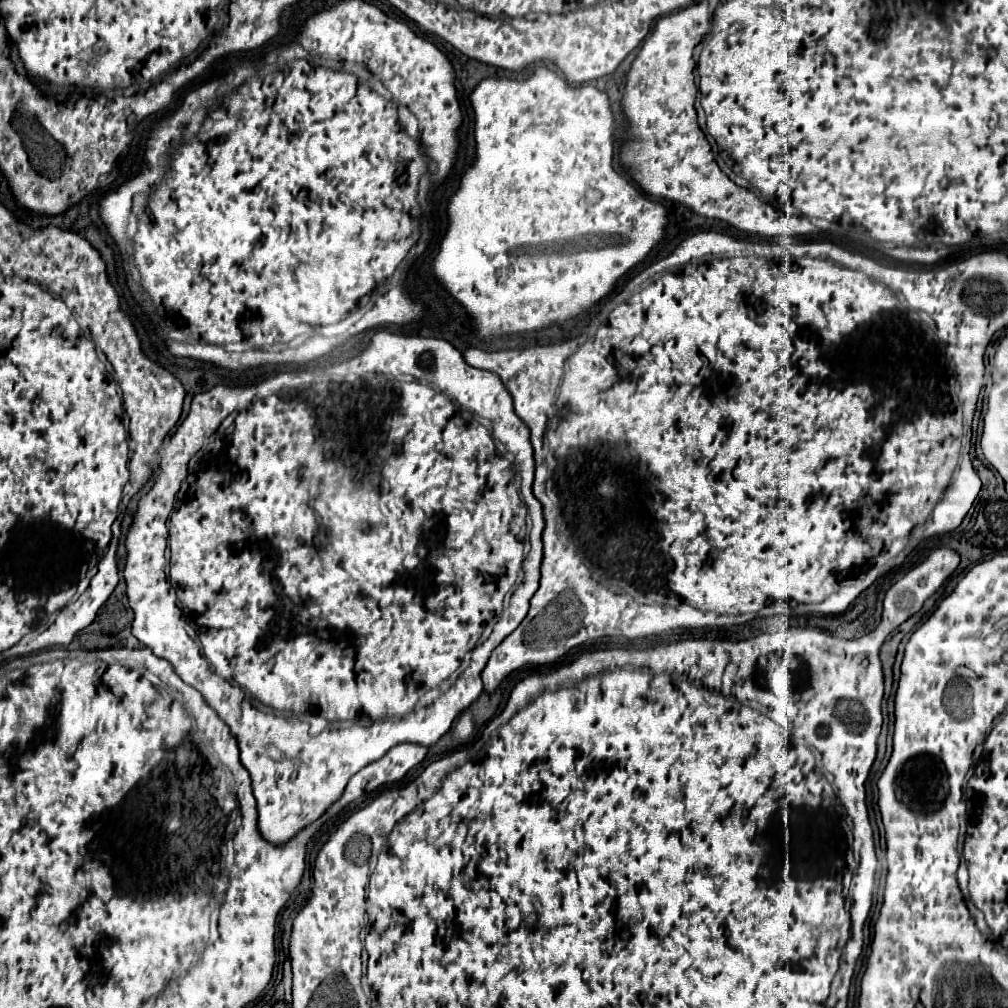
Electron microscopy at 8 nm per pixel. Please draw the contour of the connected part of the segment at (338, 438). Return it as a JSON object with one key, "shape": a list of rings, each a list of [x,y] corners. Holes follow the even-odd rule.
{"shape":[[[377,330],[377,331],[376,331],[376,332],[375,332],[375,333],[374,333],[374,335],[373,335],[373,337],[372,337],[372,339],[371,339],[371,341],[370,341],[370,343],[368,343],[368,346],[367,346],[367,347],[366,347],[366,349],[362,349],[362,350],[360,350],[360,351],[359,351],[359,353],[358,353],[358,354],[357,354],[357,355],[356,355],[356,357],[354,357],[354,358],[351,358],[351,357],[349,357],[349,343],[346,343],[346,344],[345,344],[345,345],[342,345],[342,346],[339,346],[339,347],[337,347],[337,350],[341,350],[341,360],[340,360],[340,361],[339,361],[339,360],[337,360],[337,361],[336,361],[336,362],[334,362],[334,363],[333,363],[333,365],[332,365],[332,367],[328,367],[328,369],[326,369],[326,368],[318,368],[318,369],[316,369],[316,371],[304,371],[304,370],[301,370],[301,371],[298,371],[298,370],[297,370],[297,371],[285,371],[285,372],[280,372],[280,373],[277,373],[277,374],[274,374],[274,375],[271,375],[271,376],[269,376],[269,377],[267,377],[267,380],[266,380],[266,378],[265,378],[265,379],[263,379],[263,380],[261,380],[261,382],[258,382],[258,383],[256,383],[256,384],[253,384],[253,385],[240,385],[240,387],[228,387],[228,385],[216,385],[216,387],[212,387],[212,389],[210,389],[210,391],[204,391],[204,393],[200,393],[200,395],[196,395],[196,397],[194,397],[194,399],[192,399],[192,407],[190,407],[190,413],[188,413],[188,417],[186,417],[186,419],[184,419],[184,421],[182,421],[182,425],[178,425],[178,429],[176,429],[176,431],[174,431],[174,435],[172,435],[172,437],[170,437],[170,439],[168,439],[168,443],[166,443],[166,445],[164,445],[164,449],[162,449],[162,451],[160,451],[160,463],[158,463],[158,471],[156,471],[156,483],[154,483],[154,487],[152,487],[152,489],[150,489],[150,491],[148,491],[148,493],[146,493],[146,495],[144,495],[144,497],[142,497],[142,499],[140,499],[140,501],[138,501],[138,509],[136,509],[136,513],[134,513],[134,519],[132,519],[132,525],[130,525],[130,531],[128,531],[128,537],[126,537],[126,567],[124,567],[124,573],[122,573],[122,575],[124,575],[124,581],[126,581],[126,587],[128,587],[128,591],[126,591],[126,593],[128,593],[128,603],[130,603],[130,607],[132,607],[132,611],[134,611],[134,623],[132,623],[132,635],[134,635],[134,637],[136,637],[136,639],[138,639],[138,641],[140,641],[140,643],[142,643],[142,645],[146,645],[146,647],[150,647],[150,649],[152,649],[152,651],[154,651],[154,655],[156,655],[156,657],[162,657],[162,659],[166,659],[166,661],[170,661],[170,663],[172,663],[172,667],[174,667],[174,671],[176,671],[176,673],[178,673],[178,675],[180,675],[180,679],[182,679],[182,681],[184,681],[184,683],[188,683],[188,685],[192,685],[192,687],[194,687],[194,689],[198,689],[198,691],[200,691],[200,693],[202,693],[202,695],[204,695],[204,699],[206,699],[206,703],[208,703],[208,705],[210,705],[210,707],[212,707],[212,709],[214,709],[214,711],[216,711],[216,713],[218,713],[218,717],[220,717],[220,719],[222,719],[222,721],[224,721],[224,723],[226,723],[226,725],[228,725],[228,727],[230,727],[230,731],[232,731],[232,735],[234,735],[234,737],[236,737],[236,739],[238,739],[238,747],[240,747],[240,763],[242,763],[242,765],[244,765],[244,767],[246,767],[246,771],[248,771],[248,773],[250,773],[250,779],[252,779],[252,791],[254,791],[254,797],[256,797],[256,803],[258,803],[258,829],[260,829],[260,835],[262,835],[262,837],[264,837],[264,839],[266,839],[266,841],[270,841],[270,843],[272,843],[272,845],[284,845],[284,843],[286,843],[286,841],[290,841],[290,839],[292,839],[292,837],[294,837],[294,835],[298,835],[298,833],[300,833],[300,831],[302,831],[302,829],[306,829],[306,827],[308,827],[308,825],[312,825],[312,823],[314,823],[314,821],[316,821],[316,819],[320,819],[320,817],[322,817],[322,815],[324,815],[324,813],[326,813],[326,809],[328,809],[328,807],[330,807],[330,805],[332,805],[332,803],[336,803],[336,801],[338,801],[338,799],[340,799],[340,797],[342,797],[342,793],[344,793],[344,787],[346,787],[346,783],[348,783],[348,779],[350,779],[350,777],[352,777],[352,775],[356,775],[356,773],[358,773],[358,771],[360,771],[360,769],[362,769],[362,767],[366,767],[366,765],[370,765],[370,763],[372,763],[372,761],[378,761],[378,759],[380,759],[380,757],[384,757],[384,755],[386,755],[386,753],[388,753],[388,751],[390,751],[390,749],[392,749],[392,747],[394,747],[394,745],[400,745],[400,743],[416,743],[416,745],[424,745],[424,747],[430,747],[430,745],[434,745],[434,743],[436,743],[436,741],[438,741],[438,739],[440,739],[440,737],[442,737],[442,735],[444,735],[444,733],[446,733],[446,731],[448,731],[448,729],[450,729],[450,727],[452,727],[452,723],[454,723],[454,719],[456,719],[456,717],[458,717],[458,715],[460,715],[460,711],[464,711],[464,709],[466,709],[466,707],[468,707],[468,705],[470,705],[470,703],[472,703],[472,701],[476,701],[476,699],[478,699],[478,695],[480,695],[480,693],[482,693],[482,679],[480,679],[480,673],[482,673],[482,669],[484,669],[484,667],[486,667],[486,661],[488,661],[488,657],[490,657],[490,653],[492,653],[492,651],[494,651],[494,647],[496,647],[496,645],[500,645],[500,643],[502,643],[502,639],[504,639],[504,637],[506,637],[506,635],[510,635],[510,633],[512,633],[512,631],[514,631],[514,629],[516,629],[516,627],[518,627],[518,625],[520,625],[520,623],[522,623],[522,619],[524,619],[524,617],[526,617],[526,613],[528,613],[528,601],[530,601],[530,597],[532,597],[532,595],[534,595],[534,593],[536,593],[536,589],[538,589],[538,579],[540,579],[540,561],[542,561],[542,539],[540,539],[540,537],[542,537],[542,531],[544,531],[544,515],[542,515],[542,505],[540,505],[540,503],[538,503],[538,499],[536,499],[536,497],[534,497],[534,493],[532,493],[532,479],[534,479],[534,457],[532,457],[532,445],[530,445],[530,439],[528,439],[528,427],[526,427],[526,423],[524,423],[524,421],[522,421],[522,419],[520,419],[520,417],[518,417],[518,415],[516,415],[516,413],[514,413],[514,407],[512,407],[512,397],[510,397],[510,393],[508,393],[508,391],[506,391],[506,387],[504,387],[504,385],[502,385],[502,381],[500,381],[500,377],[498,377],[498,375],[494,375],[494,373],[490,373],[490,371],[482,371],[482,369],[474,369],[474,367],[470,367],[470,365],[468,365],[468,363],[464,363],[464,359],[462,359],[462,355],[460,355],[460,351],[458,351],[458,349],[456,349],[456,347],[452,347],[452,345],[450,345],[450,343],[448,343],[448,341],[444,341],[444,339],[434,339],[434,337],[414,337],[414,335],[396,335],[396,333],[395,333],[395,332],[391,332],[391,331],[387,331],[387,330]],[[318,391],[320,391],[320,403],[318,403],[318,405],[316,405],[316,401],[312,401],[312,399],[316,399],[316,393],[318,393]],[[234,409],[236,409],[236,419],[234,419],[234,421],[232,421],[232,423],[230,423],[230,425],[228,425],[228,427],[226,427],[226,429],[224,429],[224,431],[222,431],[222,433],[218,433],[218,435],[216,435],[216,439],[214,439],[214,441],[212,441],[212,443],[208,443],[208,453],[210,453],[210,459],[208,459],[208,465],[202,465],[202,467],[200,467],[200,471],[198,471],[198,473],[192,473],[192,475],[190,475],[190,479],[188,479],[188,477],[186,477],[186,469],[188,469],[188,461],[190,461],[190,457],[192,457],[192,455],[194,455],[194,453],[196,453],[196,451],[198,451],[198,449],[200,449],[200,447],[202,447],[202,445],[204,445],[204,441],[206,441],[206,439],[208,439],[208,437],[210,437],[210,435],[212,435],[212,433],[214,433],[214,431],[216,431],[216,429],[218,429],[218,425],[220,425],[220,423],[222,423],[222,421],[224,421],[224,419],[226,419],[226,417],[228,417],[228,415],[230,415],[230,413],[232,413],[232,411],[234,411]],[[340,447],[346,447],[346,453],[348,453],[348,465],[346,465],[346,463],[344,463],[344,461],[332,461],[332,459],[326,459],[326,455],[328,455],[328,457],[332,457],[332,455],[334,455],[334,453],[336,453],[336,451],[340,451]],[[380,461],[382,461],[382,463],[388,463],[388,461],[394,461],[394,463],[396,463],[396,471],[398,471],[398,483],[400,483],[400,485],[398,485],[398,487],[394,487],[394,483],[392,483],[392,487],[390,487],[390,485],[388,485],[388,483],[390,483],[390,481],[388,481],[388,479],[386,479],[386,481],[384,481],[384,479],[382,479],[382,471],[384,471],[384,469],[382,469],[382,467],[380,467]],[[513,461],[514,461],[514,467],[516,467],[516,471],[518,471],[518,473],[520,473],[520,477],[522,477],[522,487],[520,487],[520,488],[519,488],[519,489],[518,489],[518,488],[517,488],[517,487],[514,487],[514,486],[515,486],[515,481],[516,481],[516,476],[515,476],[515,475],[518,475],[518,474],[517,474],[517,473],[516,473],[516,471],[515,471],[515,469],[514,469],[514,467],[513,467]],[[166,541],[168,541],[168,547],[170,547],[170,561],[167,561],[167,560],[166,560]],[[166,563],[167,563],[167,565],[170,565],[170,575],[168,575],[168,579],[166,579],[166,573],[165,573],[165,570],[164,570],[164,569],[166,569]],[[268,745],[274,745],[274,747],[276,747],[276,749],[280,749],[280,751],[282,751],[282,755],[284,755],[284,757],[282,757],[282,759],[280,759],[280,761],[276,761],[276,759],[272,759],[272,757],[268,757],[268,753],[266,753],[266,747],[268,747]]]}

